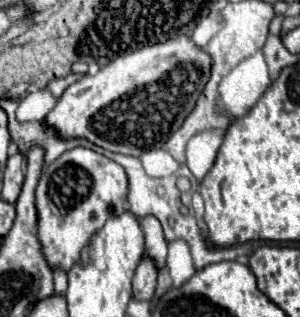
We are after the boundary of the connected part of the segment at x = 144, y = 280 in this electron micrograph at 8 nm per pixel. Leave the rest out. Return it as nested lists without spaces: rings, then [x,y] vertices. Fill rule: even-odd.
[[[143,256],[135,276],[133,276],[133,296],[135,298],[143,298],[143,300],[151,300],[155,294],[155,286],[157,286],[157,266],[155,260],[151,260],[149,256]]]

